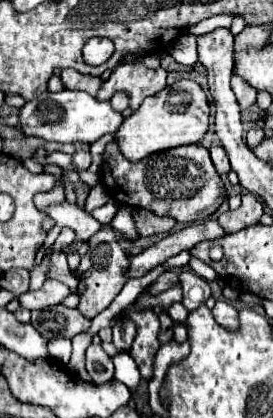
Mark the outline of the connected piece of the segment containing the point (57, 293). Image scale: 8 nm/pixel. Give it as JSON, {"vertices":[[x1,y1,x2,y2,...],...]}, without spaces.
{"vertices":[[46,279,44,285,38,289,38,291,26,291,24,295,20,295,20,305,30,309,46,309,46,307,52,307,52,305,58,305,62,303,66,297,70,295,70,289,56,281,56,279]]}

